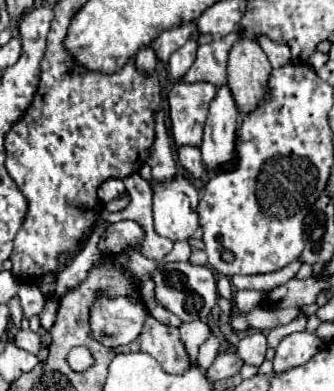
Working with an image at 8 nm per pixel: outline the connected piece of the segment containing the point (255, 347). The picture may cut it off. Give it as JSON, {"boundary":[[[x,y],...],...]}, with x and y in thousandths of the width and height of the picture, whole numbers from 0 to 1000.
{"boundary":[[[781,847],[740,852],[710,882],[710,908],[728,918],[728,928],[757,939],[775,939],[793,923],[793,898],[799,898],[799,867],[793,852]]]}

